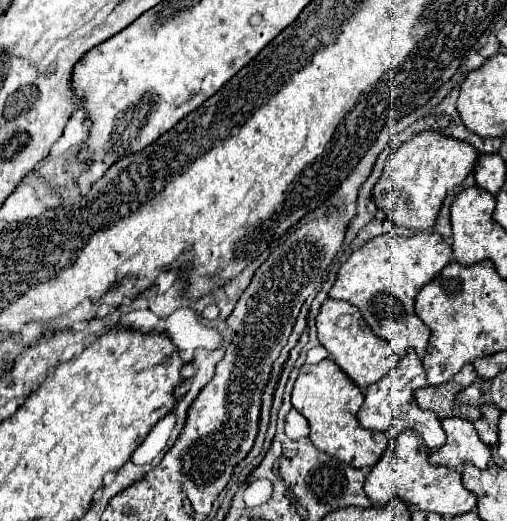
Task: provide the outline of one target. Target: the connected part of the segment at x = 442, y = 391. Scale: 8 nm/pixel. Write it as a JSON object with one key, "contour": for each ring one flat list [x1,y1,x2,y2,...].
{"contour":[[465,364,449,382,417,390,415,400,423,410,435,412,441,420,457,416,457,418,465,418,465,420,473,422,479,418,481,410,477,406,459,404,457,394,475,380,477,380,477,372,473,368,473,364]]}

